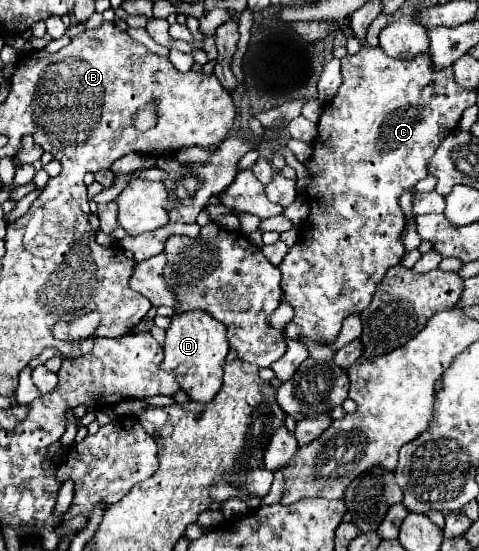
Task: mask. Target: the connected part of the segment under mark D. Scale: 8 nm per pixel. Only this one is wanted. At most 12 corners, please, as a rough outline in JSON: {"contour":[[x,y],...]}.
{"contour":[[201,311],[171,317],[165,371],[199,403],[223,383],[225,327]]}

